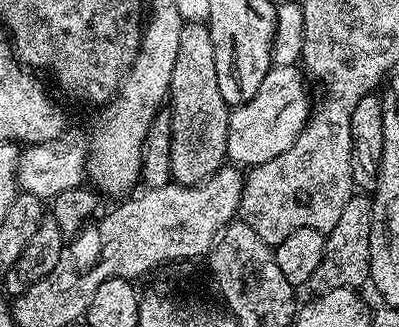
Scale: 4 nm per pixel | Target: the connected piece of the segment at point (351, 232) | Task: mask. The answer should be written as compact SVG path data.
M354 195L338 223L326 234L324 239L324 254L318 271L309 279L307 288L313 289L313 294L329 293L339 289L359 290L363 281L370 277L370 223L372 222L372 203L367 196Z

